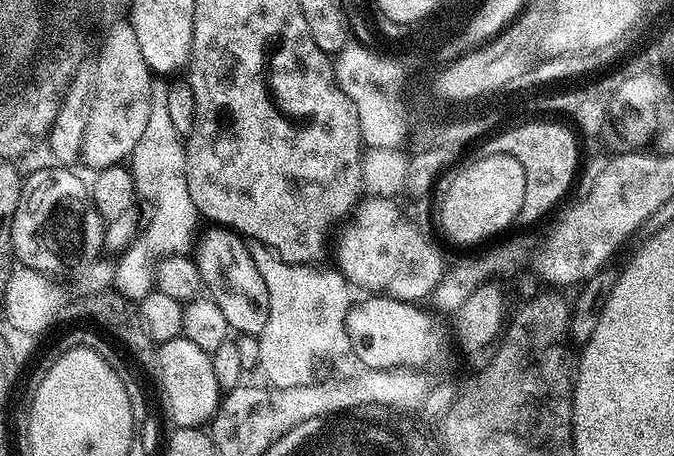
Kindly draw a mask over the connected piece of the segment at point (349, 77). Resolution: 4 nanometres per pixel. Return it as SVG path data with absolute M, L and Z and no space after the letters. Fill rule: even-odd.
M352 42L349 43L347 47L343 49L343 51L337 53L337 56L335 57L335 60L333 61L333 68L335 70L335 78L336 78L336 84L339 86L339 88L342 90L344 94L348 98L350 98L351 102L354 104L355 109L357 112L360 112L360 116L358 118L359 120L359 132L361 138L363 138L364 143L369 148L384 148L384 149L390 149L393 152L397 151L398 149L401 149L400 147L406 140L408 136L408 132L410 128L412 128L412 122L407 117L404 117L404 114L408 111L409 107L407 104L407 101L404 97L404 92L402 96L402 80L398 76L398 68L400 72L400 66L397 66L397 64L394 62L395 59L392 59L391 57L386 57L382 55L379 51L376 51L375 49L372 49L371 47L365 47L359 42Z

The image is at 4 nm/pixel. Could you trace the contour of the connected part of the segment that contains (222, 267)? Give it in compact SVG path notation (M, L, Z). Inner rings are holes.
M231 230L212 231L216 232L199 241L200 253L194 256L207 293L218 310L222 310L233 333L259 337L267 333L270 318L270 294L266 290L266 282L262 282L262 274L258 274L258 266L254 266L254 258L250 258L248 244L237 233Z

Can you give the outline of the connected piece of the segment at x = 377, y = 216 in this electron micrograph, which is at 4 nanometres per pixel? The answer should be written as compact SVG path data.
M379 198L380 200L365 199L355 213L356 220L350 230L346 231L338 248L338 270L348 279L349 284L357 289L365 288L368 294L383 294L391 296L393 300L407 300L409 302L424 302L424 299L435 293L436 287L446 275L444 256L440 248L429 237L417 235L413 227L404 223L405 213L397 207L393 199Z

